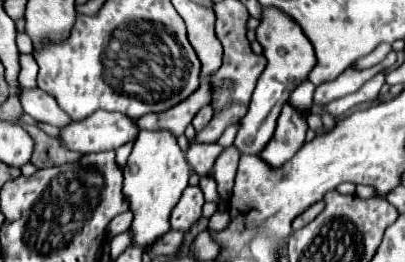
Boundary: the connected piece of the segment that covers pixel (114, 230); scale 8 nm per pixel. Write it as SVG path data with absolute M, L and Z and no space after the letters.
M126 211L126 213L118 215L118 217L114 217L112 223L110 223L110 227L108 227L108 229L110 229L110 235L114 237L114 235L120 235L120 233L128 231L128 229L130 229L130 219L132 219L130 211Z

